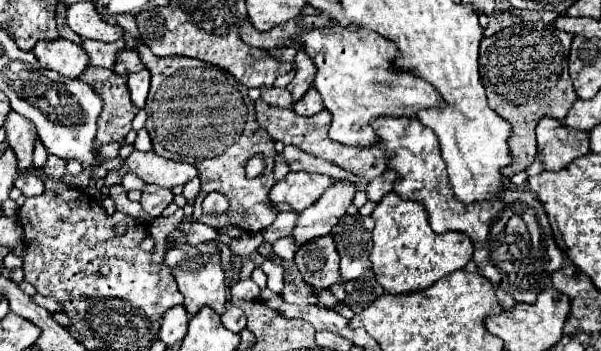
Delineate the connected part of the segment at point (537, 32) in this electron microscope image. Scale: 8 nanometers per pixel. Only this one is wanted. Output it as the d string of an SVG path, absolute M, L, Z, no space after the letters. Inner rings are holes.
M543 22L515 24L481 40L479 72L481 80L485 82L489 106L513 126L513 136L509 140L513 164L503 168L507 178L523 172L533 164L537 156L537 122L545 116L565 118L577 100L573 82L567 72L571 40L573 34L561 32Z

